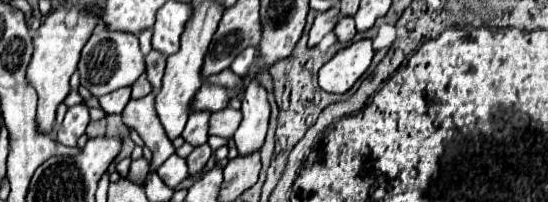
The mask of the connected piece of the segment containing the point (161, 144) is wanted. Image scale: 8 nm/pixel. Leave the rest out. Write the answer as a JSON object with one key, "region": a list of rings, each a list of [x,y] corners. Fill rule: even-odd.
{"region":[[[155,92],[147,94],[139,100],[131,100],[123,110],[123,122],[127,126],[135,128],[137,134],[143,138],[145,146],[149,146],[149,150],[153,152],[151,170],[157,170],[175,152],[175,146],[167,138],[157,114],[155,114],[153,104],[155,104]]]}

